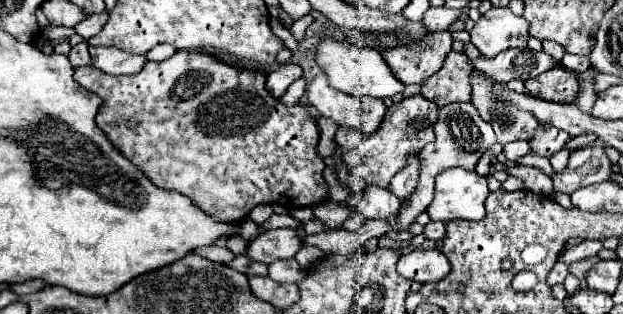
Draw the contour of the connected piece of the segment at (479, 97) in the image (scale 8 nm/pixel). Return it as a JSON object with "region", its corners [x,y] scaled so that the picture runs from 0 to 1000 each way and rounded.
{"region":[[[764,229],[754,248],[758,274],[758,331],[777,382],[783,382],[799,433],[803,459],[825,446],[848,446],[860,427],[860,401],[867,395],[854,357],[835,350],[828,338],[815,338],[815,325],[803,325],[790,299],[790,261],[777,248],[774,229]]]}

